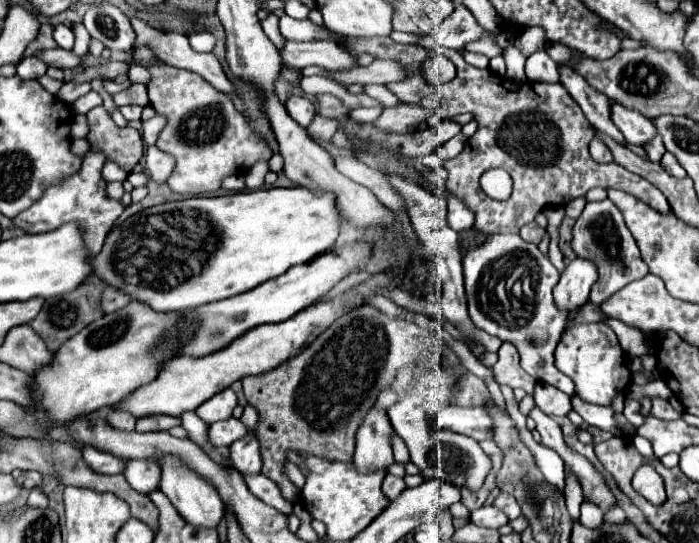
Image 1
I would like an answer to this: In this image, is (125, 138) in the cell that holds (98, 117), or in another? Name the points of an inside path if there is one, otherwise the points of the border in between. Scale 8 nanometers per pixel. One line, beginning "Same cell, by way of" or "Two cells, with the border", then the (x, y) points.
Same cell, by way of (121, 141)

